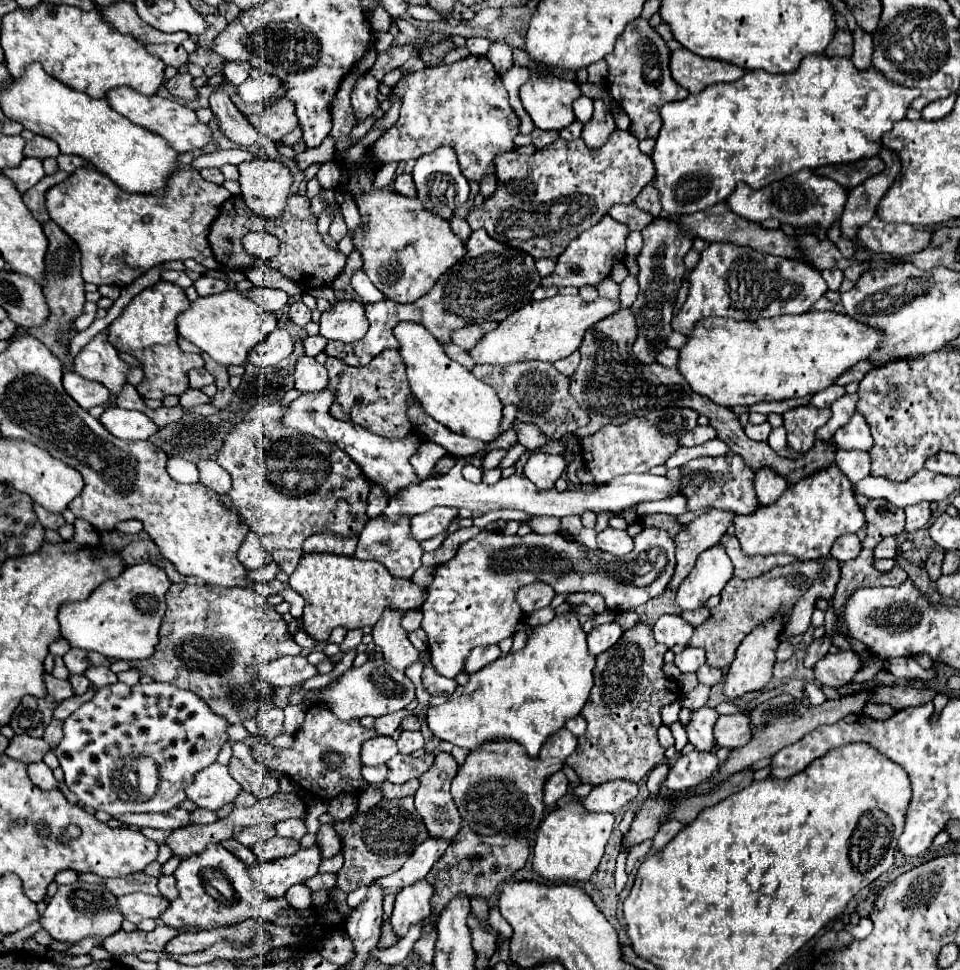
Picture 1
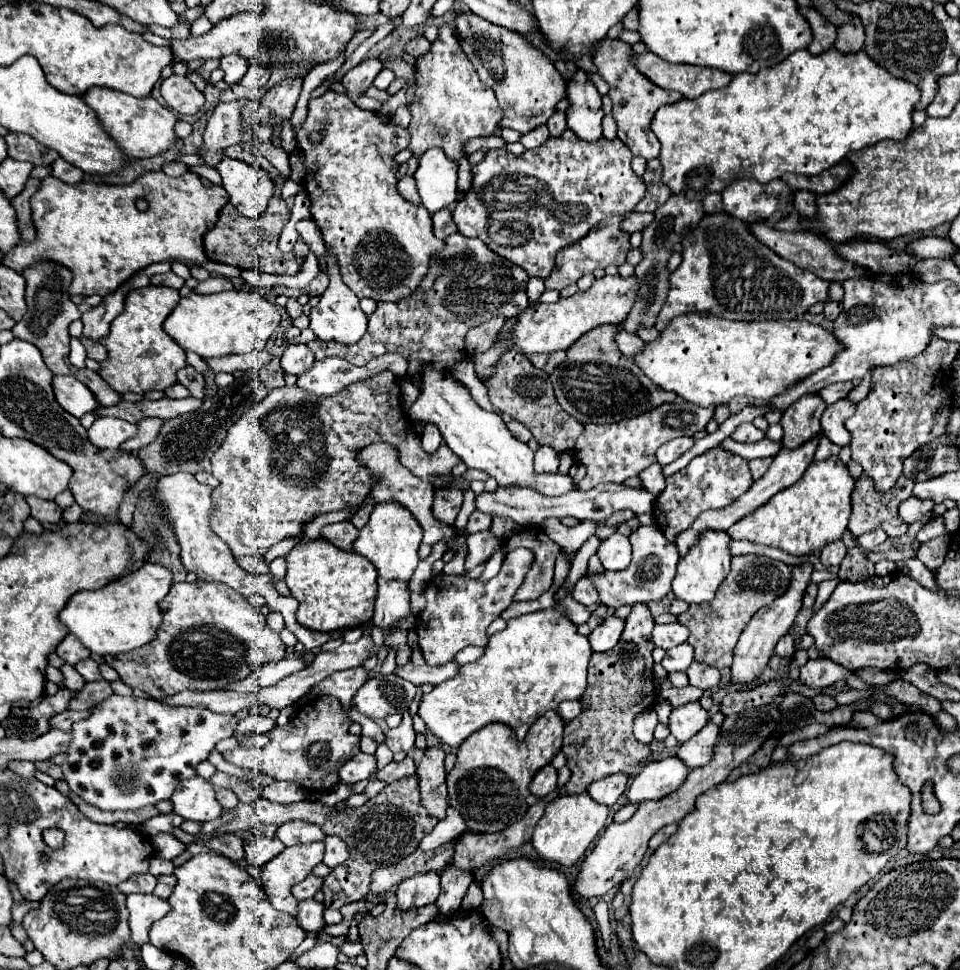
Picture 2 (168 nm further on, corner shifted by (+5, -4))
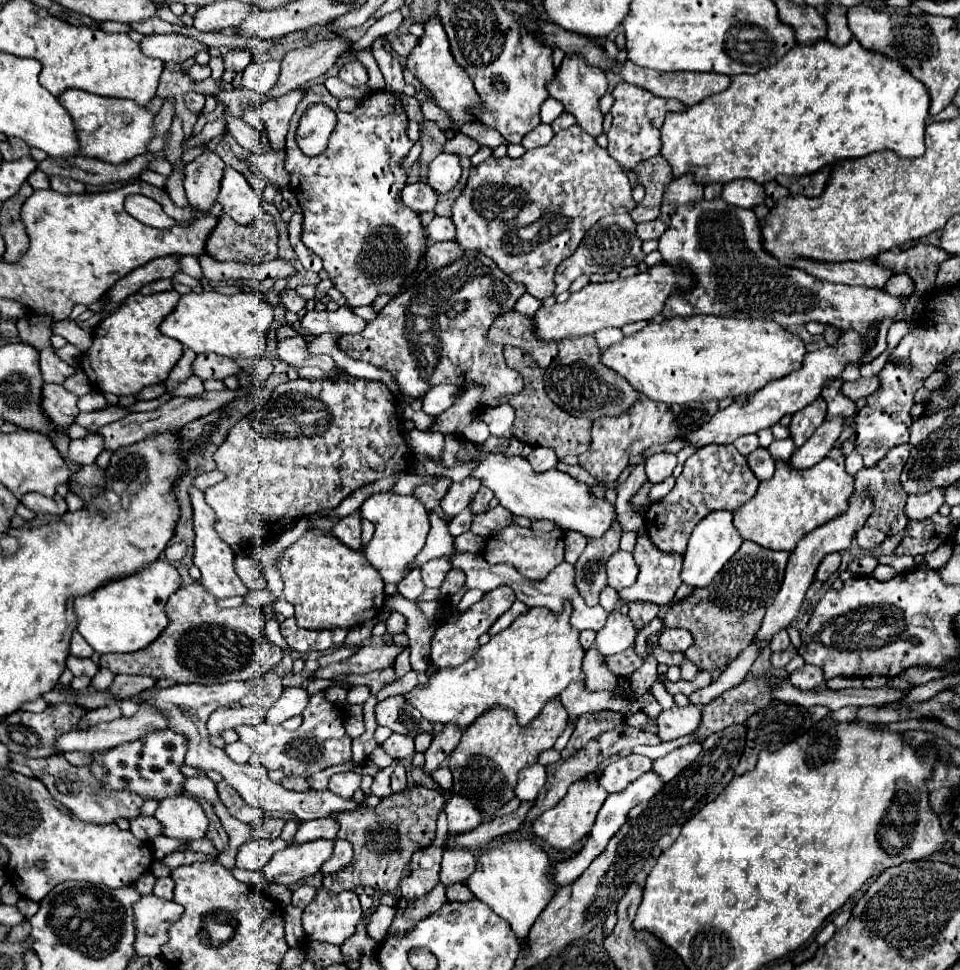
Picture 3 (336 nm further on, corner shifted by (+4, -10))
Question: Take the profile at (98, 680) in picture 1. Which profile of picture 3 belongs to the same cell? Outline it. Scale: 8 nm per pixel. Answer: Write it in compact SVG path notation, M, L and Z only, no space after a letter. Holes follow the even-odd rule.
M69 656L67 658L67 668L75 674L75 676L95 676L95 672L99 670L99 666L91 660L91 658L77 658L77 656Z

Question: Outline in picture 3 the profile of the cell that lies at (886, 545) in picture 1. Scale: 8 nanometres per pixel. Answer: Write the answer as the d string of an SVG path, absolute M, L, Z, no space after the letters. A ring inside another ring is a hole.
M863 526L859 532L857 532L857 542L861 548L869 550L869 548L875 548L879 546L887 536L881 532L881 530L875 530L875 528L869 528L869 526Z

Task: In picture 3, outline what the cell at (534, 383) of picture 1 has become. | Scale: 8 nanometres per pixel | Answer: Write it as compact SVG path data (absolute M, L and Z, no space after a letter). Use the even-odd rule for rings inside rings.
M505 346L505 360L525 380L525 388L509 400L509 404L515 408L515 422L511 428L513 436L525 444L531 444L531 446L553 448L557 452L557 456L587 452L587 448L591 446L591 424L593 422L589 418L571 416L569 412L561 410L555 402L549 400L545 386L543 386L545 370L539 368L525 350L515 348L515 346Z

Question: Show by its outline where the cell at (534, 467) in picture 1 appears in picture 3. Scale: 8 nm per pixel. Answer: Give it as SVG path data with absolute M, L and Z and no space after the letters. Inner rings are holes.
M535 446L533 452L527 456L527 460L529 460L529 464L531 464L531 468L533 468L535 472L551 470L551 468L555 468L557 462L559 462L557 456L555 456L555 452L553 452L551 448L541 448L541 446Z

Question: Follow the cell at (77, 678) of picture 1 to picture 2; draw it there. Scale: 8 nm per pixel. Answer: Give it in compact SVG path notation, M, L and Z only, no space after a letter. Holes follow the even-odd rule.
M64 664L62 668L62 674L64 674L64 688L68 688L68 690L72 690L72 692L78 692L82 686L84 686L84 678L74 670L74 666L70 666L70 664Z

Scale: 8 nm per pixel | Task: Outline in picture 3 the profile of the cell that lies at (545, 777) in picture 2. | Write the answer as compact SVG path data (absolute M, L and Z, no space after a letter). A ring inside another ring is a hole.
M539 762L523 768L523 772L519 772L519 780L517 780L515 788L513 788L515 796L519 800L535 800L539 790L545 784L545 778L547 778L547 770Z

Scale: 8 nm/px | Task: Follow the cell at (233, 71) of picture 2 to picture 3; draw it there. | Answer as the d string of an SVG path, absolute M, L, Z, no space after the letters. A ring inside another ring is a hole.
M229 50L223 54L223 60L225 60L225 68L227 70L245 70L247 64L251 62L251 54L249 50Z

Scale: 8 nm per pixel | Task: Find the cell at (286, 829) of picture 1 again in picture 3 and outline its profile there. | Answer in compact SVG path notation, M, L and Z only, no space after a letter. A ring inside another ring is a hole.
M333 816L327 818L317 818L317 820L309 820L309 822L301 822L297 834L295 834L295 842L303 844L309 840L319 840L319 838L337 838L339 832L339 822Z

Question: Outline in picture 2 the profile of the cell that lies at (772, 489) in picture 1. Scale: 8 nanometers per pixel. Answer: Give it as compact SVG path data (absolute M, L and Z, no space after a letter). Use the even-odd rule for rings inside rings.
M758 458L758 460L750 460L750 472L752 472L752 478L758 480L766 474L768 466L772 464L772 458Z

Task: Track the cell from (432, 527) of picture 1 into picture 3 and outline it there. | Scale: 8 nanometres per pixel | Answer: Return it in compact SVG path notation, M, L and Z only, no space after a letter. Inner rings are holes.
M465 478L463 482L453 482L449 492L441 500L443 512L447 512L449 516L457 516L461 510L467 508L467 504L471 502L471 498L477 494L479 488L481 488L481 480L477 478Z

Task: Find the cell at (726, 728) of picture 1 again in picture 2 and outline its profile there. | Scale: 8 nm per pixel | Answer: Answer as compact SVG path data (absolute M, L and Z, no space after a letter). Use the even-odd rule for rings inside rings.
M708 722L698 732L698 736L694 736L690 742L686 742L678 748L676 756L682 758L682 762L686 762L686 766L692 766L692 768L706 766L714 756L718 736L720 736L720 726Z

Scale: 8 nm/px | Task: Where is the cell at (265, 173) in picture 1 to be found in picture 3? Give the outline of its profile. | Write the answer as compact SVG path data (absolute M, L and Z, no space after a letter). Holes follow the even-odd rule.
M231 166L225 168L221 180L221 192L217 202L223 206L223 212L229 214L237 224L251 224L255 218L263 214L261 198L253 190L253 186L245 180L243 174L233 170Z

